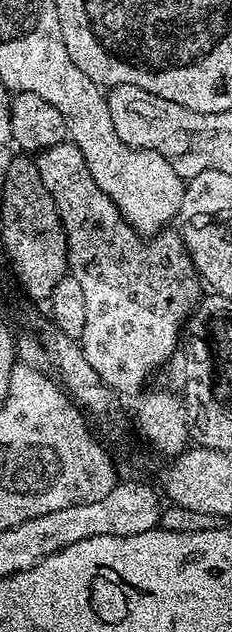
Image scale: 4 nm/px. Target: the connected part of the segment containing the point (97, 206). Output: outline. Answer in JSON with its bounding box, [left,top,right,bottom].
[36,142,203,396]

